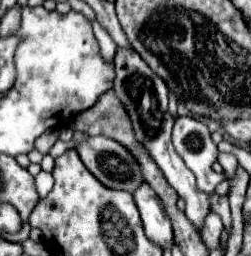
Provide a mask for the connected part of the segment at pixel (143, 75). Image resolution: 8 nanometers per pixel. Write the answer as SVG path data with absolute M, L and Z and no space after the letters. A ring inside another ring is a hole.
M118 49L116 59L114 59L114 69L116 69L114 91L116 91L118 99L122 101L128 117L132 119L132 127L134 127L134 135L136 135L138 143L144 145L144 149L154 159L154 163L160 167L160 171L164 173L170 187L178 193L178 197L184 199L184 203L186 203L184 213L190 219L190 223L196 227L196 231L202 229L202 219L206 219L206 215L210 211L208 197L196 189L196 179L194 179L192 171L184 165L184 161L176 155L174 147L172 147L170 133L172 133L174 117L168 111L166 83L158 75L154 75L154 71L146 65L146 61L134 49Z

